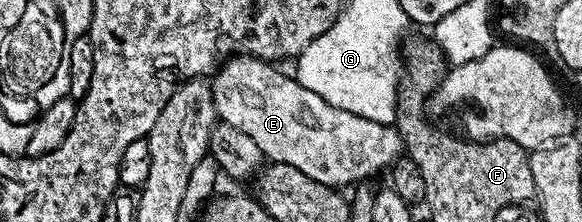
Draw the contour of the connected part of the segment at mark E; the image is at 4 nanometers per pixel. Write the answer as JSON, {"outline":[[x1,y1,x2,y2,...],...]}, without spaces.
{"outline":[[242,54,232,57,232,60,224,59,209,80,216,117,222,123,237,126,237,130,249,134,249,138,253,138,253,142,261,146,268,161,297,166,297,170,301,170,301,174,309,174,313,182,343,190,346,189,346,184,355,186,360,182,367,182,370,176,382,168,383,171,390,169,404,151,398,128,381,122,369,122,369,118,361,118,357,114,349,114,349,110,337,110,337,106,329,106,329,102,325,102,321,94,305,90,305,86,301,86,294,75,286,76,285,73,278,72,274,63]]}

